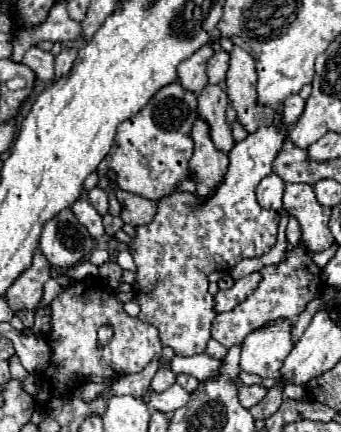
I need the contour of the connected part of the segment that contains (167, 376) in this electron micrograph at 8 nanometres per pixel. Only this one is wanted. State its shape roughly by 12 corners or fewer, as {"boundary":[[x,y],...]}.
{"boundary":[[160,369],[150,383],[148,393],[142,397],[150,401],[152,393],[162,393],[174,381],[170,369]]}

